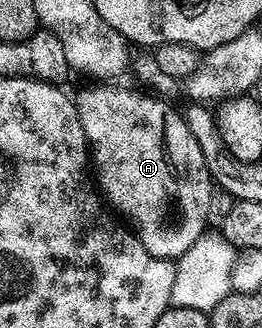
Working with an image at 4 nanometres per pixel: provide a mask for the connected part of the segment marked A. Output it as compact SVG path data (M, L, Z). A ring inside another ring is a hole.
M113 85L108 87L111 88L85 91L77 97L81 125L85 125L85 137L93 160L93 171L97 176L98 190L124 220L132 219L135 222L135 234L141 245L153 253L153 257L177 261L185 249L189 249L189 245L193 245L208 230L207 218L211 215L211 202L217 194L216 183L206 168L197 138L189 131L182 114L170 107L170 102L142 90L130 91L127 87Z

